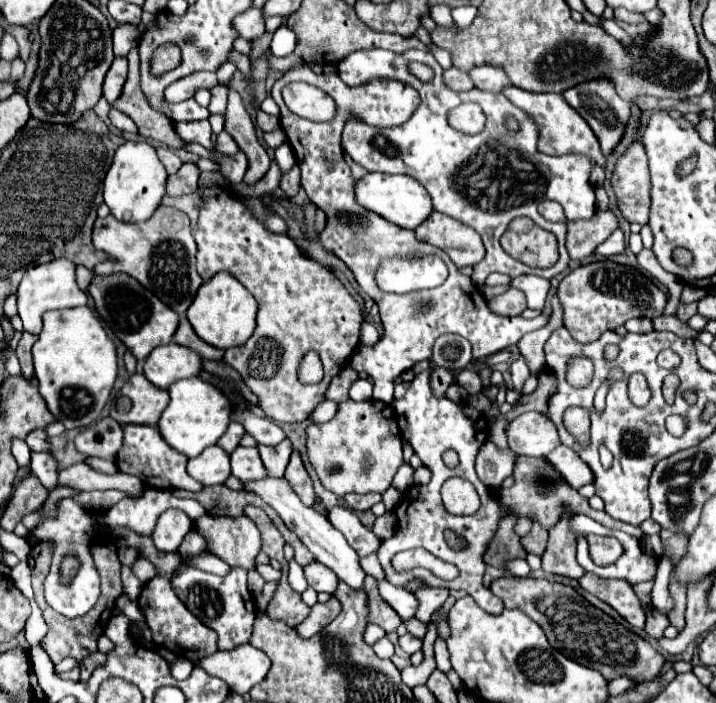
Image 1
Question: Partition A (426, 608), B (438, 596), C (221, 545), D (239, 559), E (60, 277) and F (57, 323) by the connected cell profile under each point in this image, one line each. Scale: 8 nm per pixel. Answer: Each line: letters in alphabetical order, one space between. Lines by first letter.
A B
C D
E
F

